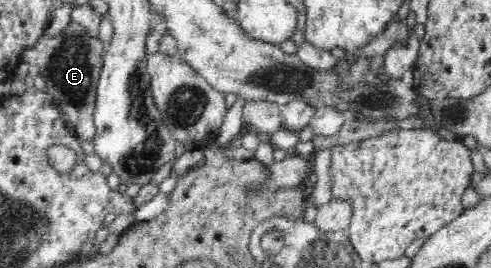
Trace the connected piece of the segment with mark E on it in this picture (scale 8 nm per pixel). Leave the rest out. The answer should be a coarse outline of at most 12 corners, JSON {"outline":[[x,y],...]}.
{"outline":[[69,23],[25,48],[69,127],[93,142],[103,42]]}

